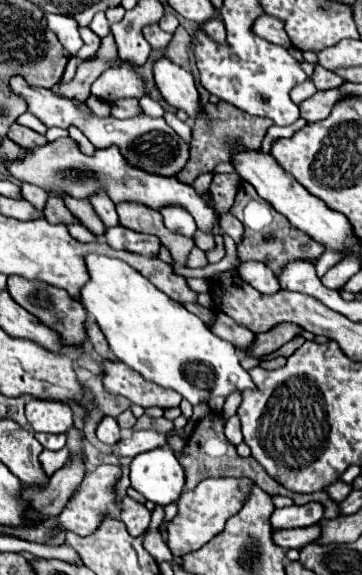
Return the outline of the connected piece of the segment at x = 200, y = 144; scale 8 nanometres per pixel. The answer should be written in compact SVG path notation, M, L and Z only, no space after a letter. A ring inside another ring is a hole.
M220 101L220 103L206 103L204 113L200 119L196 119L192 129L192 141L190 141L190 159L186 167L178 173L178 179L182 183L192 183L200 173L212 173L216 165L224 161L232 161L232 155L242 149L260 149L260 143L270 127L270 119L266 117L252 117L238 107Z

